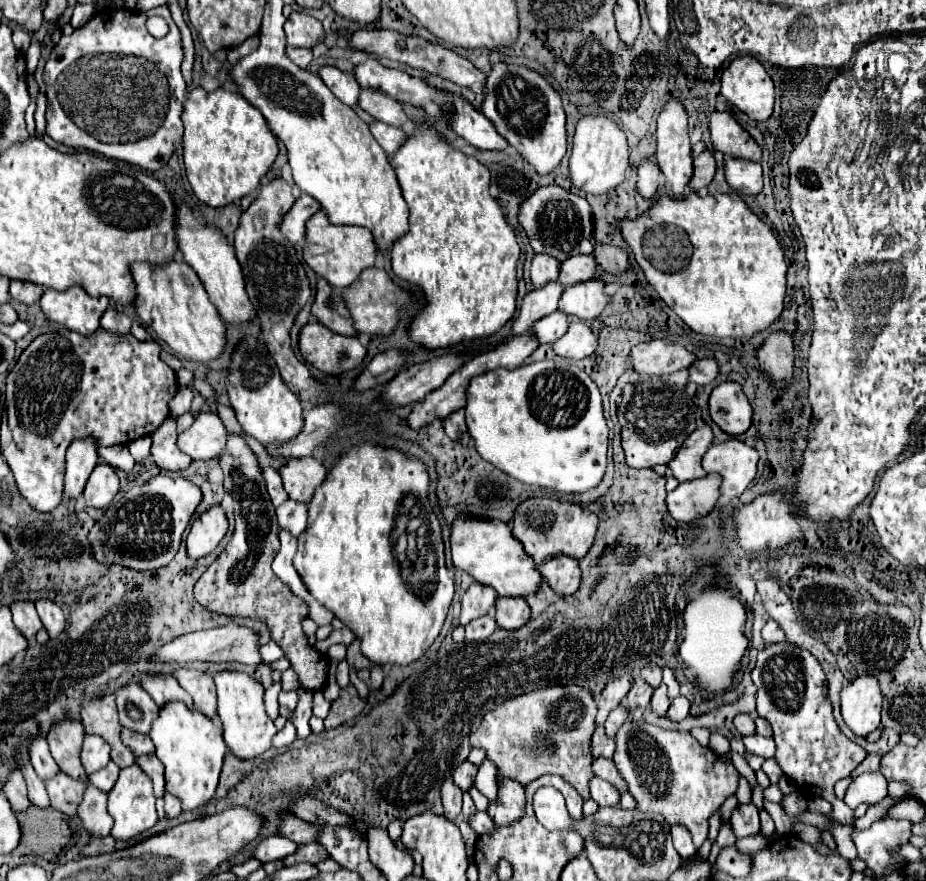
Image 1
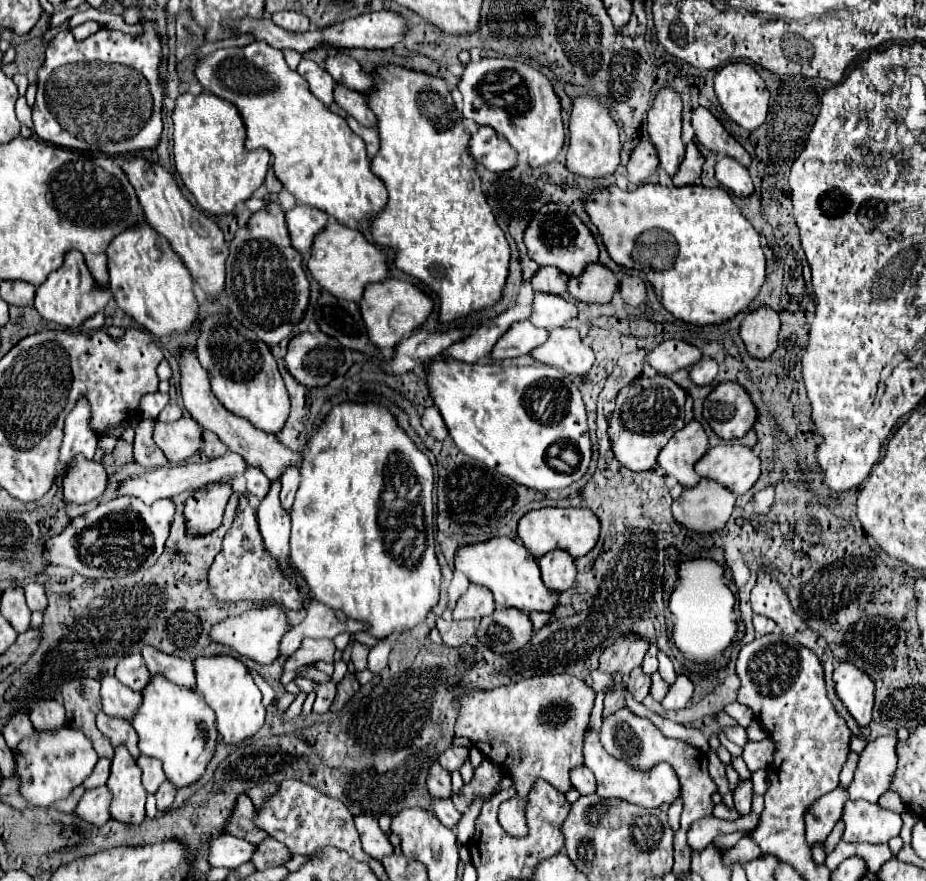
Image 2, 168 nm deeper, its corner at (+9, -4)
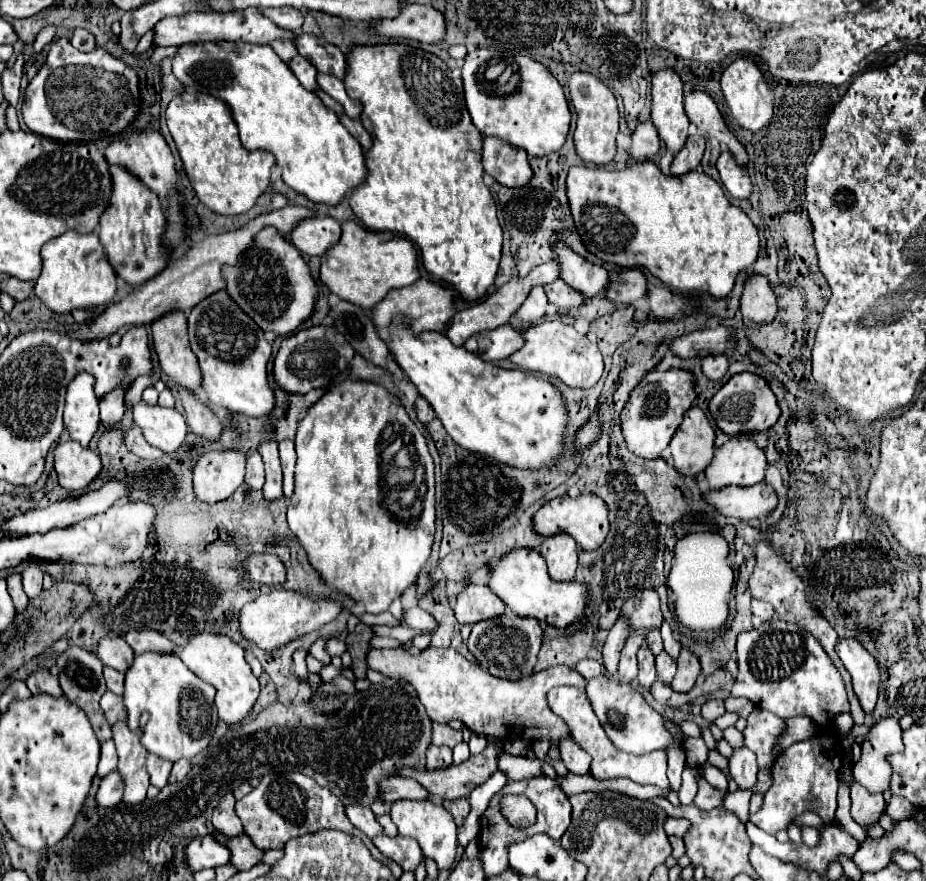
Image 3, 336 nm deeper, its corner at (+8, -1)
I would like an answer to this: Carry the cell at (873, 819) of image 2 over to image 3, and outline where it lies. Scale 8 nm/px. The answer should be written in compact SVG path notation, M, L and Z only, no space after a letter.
M858 783L850 789L852 797L852 817L868 833L868 829L880 823L880 817L886 813L886 801L882 795L868 795Z

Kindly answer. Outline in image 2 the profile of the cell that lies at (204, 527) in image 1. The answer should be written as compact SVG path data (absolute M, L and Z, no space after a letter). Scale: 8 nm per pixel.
M217 482L215 486L203 486L191 494L185 502L185 518L191 534L211 532L221 524L225 504L233 494L233 482Z

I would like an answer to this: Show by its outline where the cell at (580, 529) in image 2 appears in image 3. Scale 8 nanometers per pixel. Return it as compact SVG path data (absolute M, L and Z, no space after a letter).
M564 495L564 497L556 497L548 501L546 505L542 505L538 513L534 515L532 525L534 525L534 531L542 537L566 533L578 543L580 549L594 551L604 543L604 537L608 533L608 507L596 495L580 495L576 499L570 499L568 495Z

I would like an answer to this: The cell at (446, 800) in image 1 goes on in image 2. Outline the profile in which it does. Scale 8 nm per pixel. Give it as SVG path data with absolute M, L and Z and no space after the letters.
M435 762L427 776L427 788L431 798L449 798L451 796L451 774L449 770L443 770L439 762Z

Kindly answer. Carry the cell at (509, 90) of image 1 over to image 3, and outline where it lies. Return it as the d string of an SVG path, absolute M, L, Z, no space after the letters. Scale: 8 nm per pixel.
M476 49L466 55L466 63L462 67L462 83L464 83L464 97L472 123L480 129L482 135L492 135L504 139L514 147L522 147L530 157L550 155L566 143L566 135L570 127L568 103L560 83L542 63L520 53L498 51L498 49Z

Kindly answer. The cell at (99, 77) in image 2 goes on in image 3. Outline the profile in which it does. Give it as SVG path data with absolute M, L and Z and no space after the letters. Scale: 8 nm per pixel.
M60 37L52 43L46 63L40 67L38 75L26 89L22 105L22 121L32 133L58 141L98 141L110 135L126 131L140 113L140 77L134 67L128 67L120 57L112 55L108 49L96 45L90 53L80 53L70 45L68 37Z

